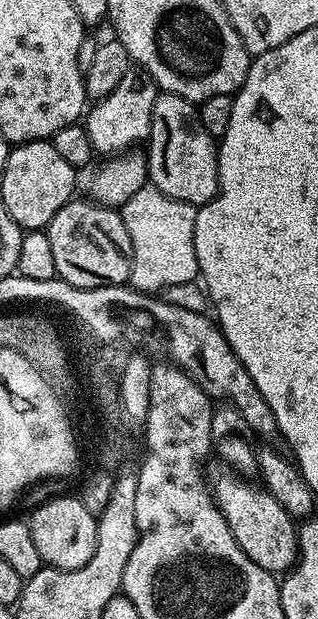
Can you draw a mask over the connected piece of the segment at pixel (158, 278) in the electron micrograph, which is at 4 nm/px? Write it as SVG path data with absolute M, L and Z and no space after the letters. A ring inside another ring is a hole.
M147 182L120 209L122 221L132 242L129 283L140 292L156 294L180 284L192 284L199 279L196 262L194 231L198 208L176 198L168 198L161 190Z

